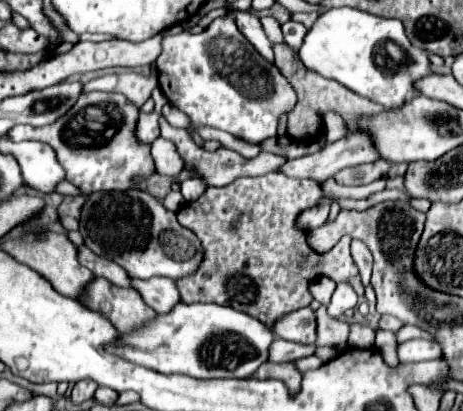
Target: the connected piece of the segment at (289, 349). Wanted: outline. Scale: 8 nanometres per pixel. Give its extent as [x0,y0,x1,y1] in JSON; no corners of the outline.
[271,339,317,363]

